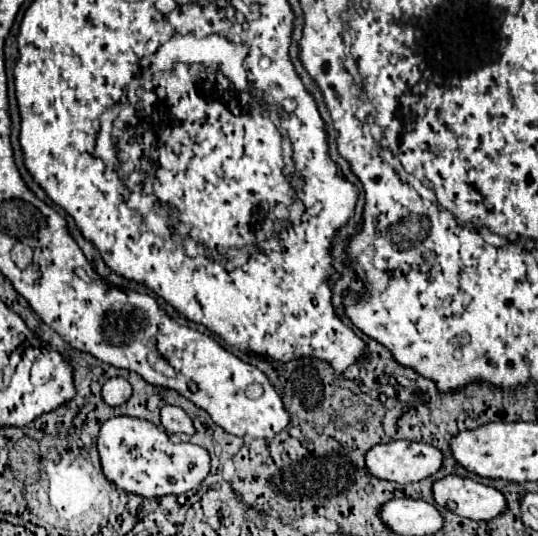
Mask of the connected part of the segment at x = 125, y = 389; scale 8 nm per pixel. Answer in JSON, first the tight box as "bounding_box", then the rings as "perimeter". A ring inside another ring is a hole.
{"bounding_box":[102,377,132,407],"perimeter":[[[114,377],[114,379],[108,379],[102,387],[102,397],[108,405],[116,407],[120,403],[124,403],[128,397],[132,395],[132,387],[130,383],[124,379],[124,377]]]}

